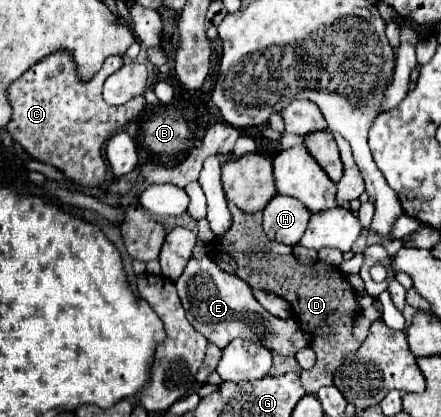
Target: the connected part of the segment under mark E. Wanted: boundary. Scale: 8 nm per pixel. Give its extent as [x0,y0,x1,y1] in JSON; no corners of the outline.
[176,256,306,356]

